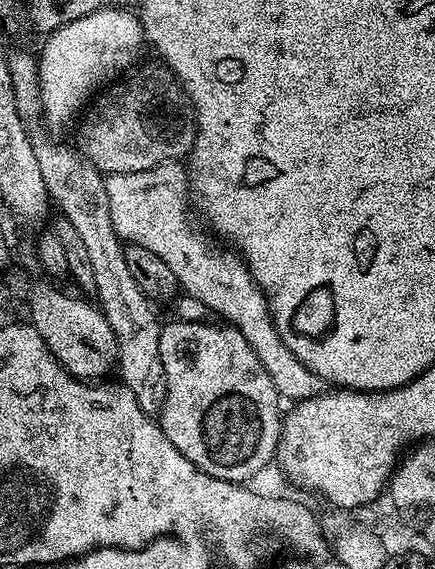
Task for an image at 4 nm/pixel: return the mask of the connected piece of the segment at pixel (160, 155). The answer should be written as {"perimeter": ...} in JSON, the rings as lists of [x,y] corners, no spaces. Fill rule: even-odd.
{"perimeter":[[[163,63],[155,64],[133,68],[123,79],[109,84],[83,114],[78,149],[101,174],[144,171],[164,162],[175,162],[192,148],[196,138],[196,114],[171,69]]]}

